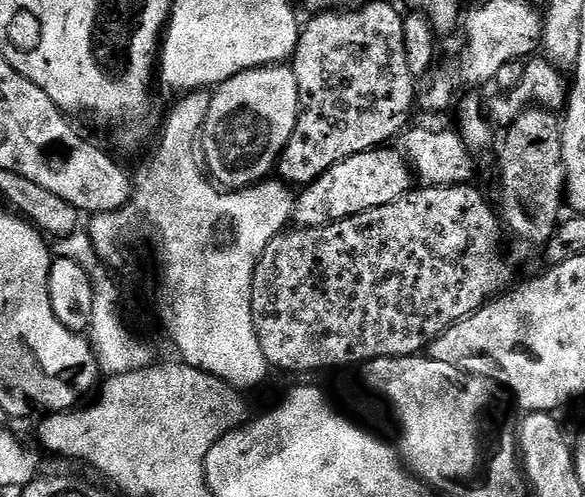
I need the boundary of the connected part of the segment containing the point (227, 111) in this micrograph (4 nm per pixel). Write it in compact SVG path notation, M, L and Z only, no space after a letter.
M291 66L256 67L253 71L243 71L233 79L227 79L226 82L221 83L211 92L204 126L200 128L198 136L202 163L211 182L225 192L240 193L243 192L240 191L243 187L252 187L255 183L262 182L268 174L271 176L280 161L282 149L286 149L294 133L294 125L298 125L299 112L298 81L294 77Z

